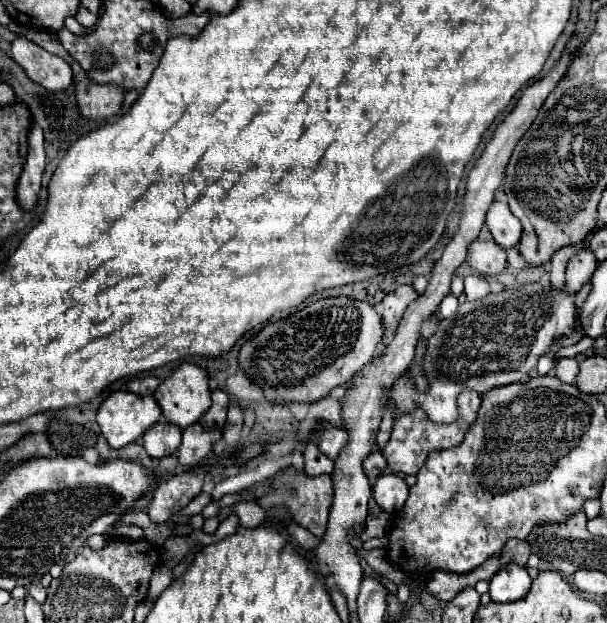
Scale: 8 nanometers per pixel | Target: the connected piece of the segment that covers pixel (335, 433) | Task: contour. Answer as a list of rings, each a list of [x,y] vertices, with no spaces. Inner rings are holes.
[[[323,423],[323,433],[319,435],[319,449],[331,457],[337,459],[341,449],[346,446],[348,442],[348,433],[345,429],[333,427],[329,423]]]

